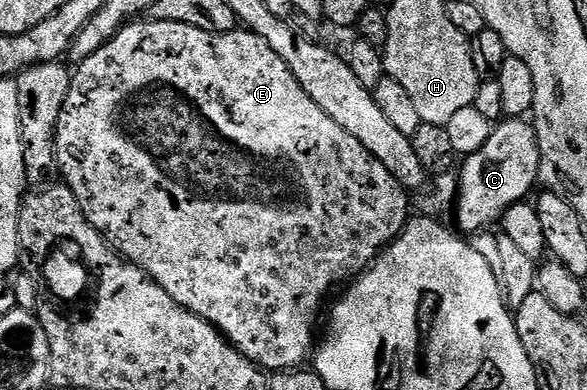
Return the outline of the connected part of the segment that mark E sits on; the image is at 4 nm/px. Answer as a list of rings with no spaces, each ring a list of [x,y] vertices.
[[[137,19],[123,26],[110,41],[106,41],[103,47],[99,47],[99,51],[95,51],[95,55],[91,55],[86,61],[80,62],[76,66],[71,91],[67,95],[67,103],[63,105],[63,115],[59,119],[57,128],[57,168],[60,180],[68,185],[75,195],[82,215],[89,220],[91,227],[95,227],[101,232],[102,237],[116,252],[120,253],[126,261],[138,265],[150,279],[159,283],[159,287],[163,287],[163,291],[167,291],[167,295],[171,295],[171,299],[175,299],[177,303],[187,307],[195,315],[207,319],[243,356],[251,359],[266,371],[293,371],[304,366],[308,357],[310,360],[315,349],[313,332],[317,329],[317,316],[320,315],[321,308],[325,305],[325,296],[340,281],[348,282],[364,273],[369,268],[369,264],[381,254],[381,250],[386,249],[405,230],[405,226],[411,220],[410,194],[397,182],[395,175],[391,175],[391,171],[387,171],[387,167],[383,167],[383,163],[379,163],[379,159],[375,159],[375,155],[371,155],[371,151],[367,151],[367,147],[363,147],[363,143],[359,143],[359,139],[355,139],[355,135],[343,131],[343,127],[339,127],[339,123],[335,123],[335,119],[331,119],[331,115],[327,115],[320,109],[319,103],[315,103],[315,99],[311,99],[311,95],[307,95],[307,91],[303,91],[303,87],[299,87],[299,79],[295,79],[295,75],[291,75],[291,67],[287,67],[287,63],[283,63],[283,59],[279,59],[279,55],[275,55],[275,51],[262,37],[241,27],[234,33],[212,33],[211,31],[199,31],[199,27],[191,27],[187,23],[163,23],[152,19]]]

